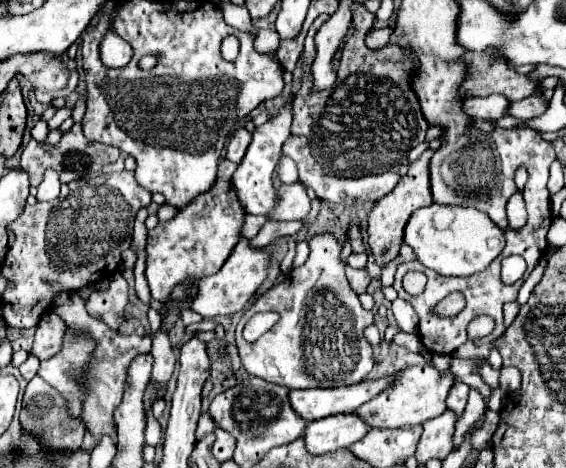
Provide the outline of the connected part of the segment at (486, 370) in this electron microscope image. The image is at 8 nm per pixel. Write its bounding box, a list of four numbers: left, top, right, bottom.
[480,362,500,388]

